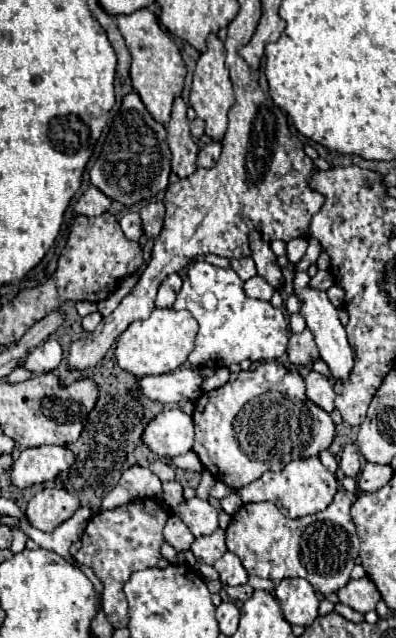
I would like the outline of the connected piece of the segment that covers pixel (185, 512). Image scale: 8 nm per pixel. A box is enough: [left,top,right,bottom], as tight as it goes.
[179,498,217,534]

